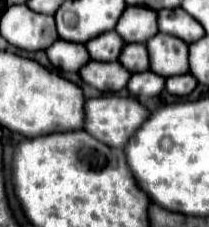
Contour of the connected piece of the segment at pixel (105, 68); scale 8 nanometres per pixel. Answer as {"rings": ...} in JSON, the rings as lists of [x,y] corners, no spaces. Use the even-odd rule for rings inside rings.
{"rings":[[[89,60],[85,66],[81,66],[79,76],[85,84],[101,92],[119,92],[121,88],[125,88],[125,82],[131,78],[131,72],[127,72],[119,62]]]}

